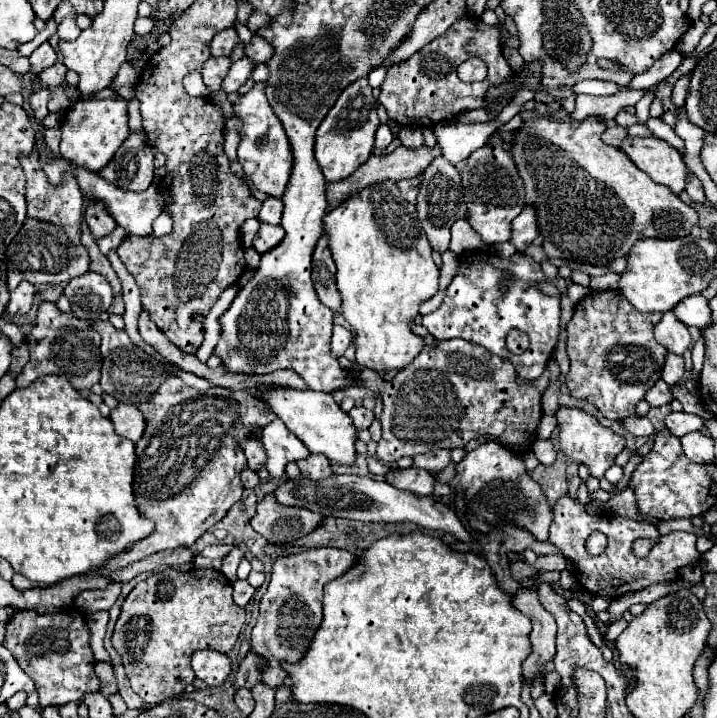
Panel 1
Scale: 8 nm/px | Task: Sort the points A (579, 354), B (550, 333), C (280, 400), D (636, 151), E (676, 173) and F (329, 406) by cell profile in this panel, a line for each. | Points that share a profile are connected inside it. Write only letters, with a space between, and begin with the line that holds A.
A
B
C F
D E

